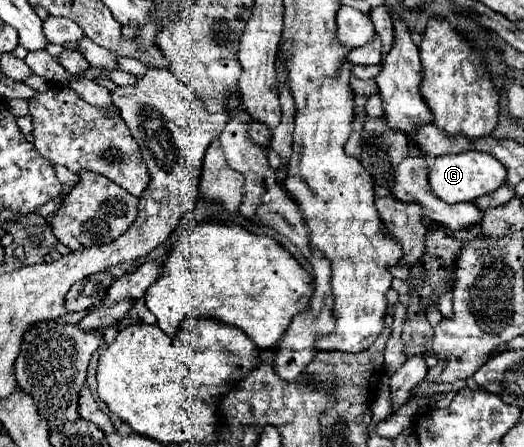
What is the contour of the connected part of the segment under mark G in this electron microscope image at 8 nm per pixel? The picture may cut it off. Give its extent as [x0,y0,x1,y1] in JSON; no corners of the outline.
[428,151,506,203]

